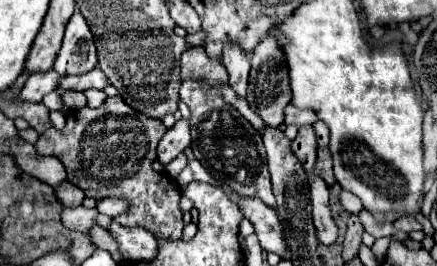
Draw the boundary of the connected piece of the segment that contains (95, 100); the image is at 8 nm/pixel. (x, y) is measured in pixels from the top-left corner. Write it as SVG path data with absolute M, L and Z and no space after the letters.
M89 89L84 93L88 100L88 107L92 109L101 106L107 99L107 95L103 92L103 90Z

